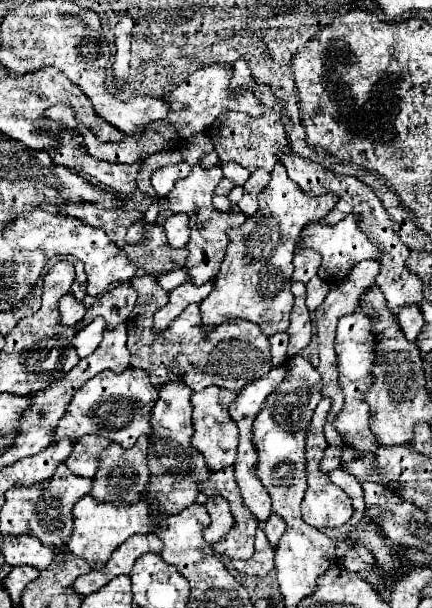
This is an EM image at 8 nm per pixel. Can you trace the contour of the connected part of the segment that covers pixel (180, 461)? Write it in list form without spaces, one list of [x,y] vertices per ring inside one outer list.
[[[169,381],[161,387],[159,399],[153,407],[151,415],[151,443],[147,451],[149,471],[151,471],[151,483],[147,487],[147,497],[155,501],[163,513],[177,515],[187,505],[191,505],[197,495],[201,493],[199,483],[207,481],[211,477],[211,469],[205,463],[205,457],[191,445],[191,389],[187,385],[181,385],[179,381]]]

